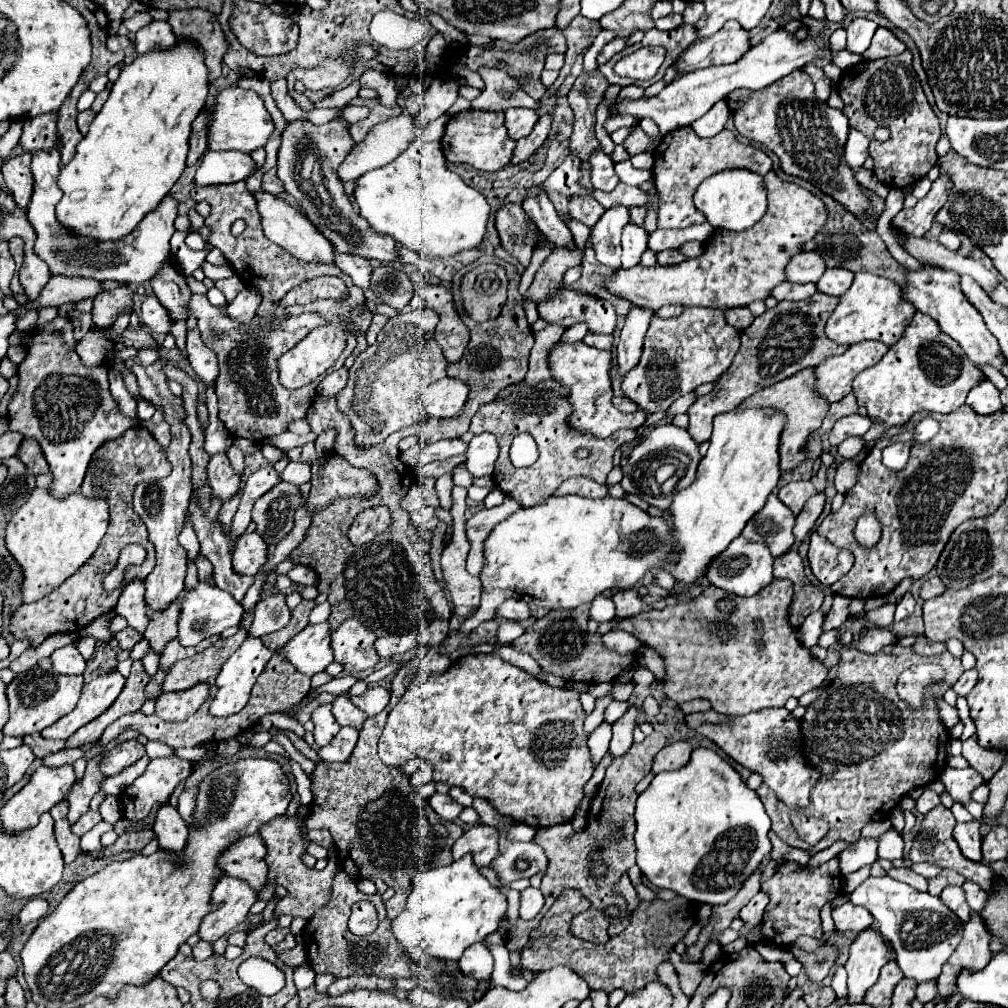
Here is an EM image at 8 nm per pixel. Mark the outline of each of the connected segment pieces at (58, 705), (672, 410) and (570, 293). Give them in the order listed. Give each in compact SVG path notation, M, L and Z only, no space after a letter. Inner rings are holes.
M41 660L31 670L17 674L15 680L7 686L9 722L3 726L5 736L27 736L51 726L61 716L69 714L75 708L81 690L83 690L83 676L55 676L55 672L47 670L47 660Z
M689 393L679 397L674 401L668 409L668 418L673 418L677 414L686 413L689 409L689 406L697 399L695 394Z
M563 286L561 292L551 296L551 300L543 300L537 310L549 324L563 324L569 328L577 322L587 322L589 332L593 334L611 336L615 332L617 314L613 306L607 300L581 290L569 290Z

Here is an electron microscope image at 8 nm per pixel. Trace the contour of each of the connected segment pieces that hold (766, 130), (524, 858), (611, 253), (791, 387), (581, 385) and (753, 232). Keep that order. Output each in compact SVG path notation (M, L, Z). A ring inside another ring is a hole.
M801 68L763 90L739 88L727 96L727 104L731 108L735 128L741 136L765 144L779 156L781 168L787 174L809 180L831 198L839 200L849 212L859 216L867 228L875 228L875 224L869 222L863 214L869 202L859 192L855 176L843 158L843 144L849 132L847 118L843 112L833 110L815 98L811 78Z
M501 842L499 854L491 862L503 882L531 878L549 868L549 858L535 842Z
M613 206L609 208L601 220L591 230L591 246L595 250L595 256L601 264L611 268L621 268L621 228L629 222L629 208L627 206Z
M805 368L803 372L789 376L787 380L781 380L773 386L767 386L767 388L755 392L753 396L749 396L741 404L741 408L753 408L753 406L773 406L773 408L787 414L787 426L781 434L781 446L779 446L779 454L781 454L779 466L783 472L793 470L795 466L799 466L807 458L807 454L805 454L807 436L821 426L823 418L829 412L829 402L823 396L819 396L819 392L815 388L815 368Z
M583 340L579 342L555 342L549 350L549 370L551 378L561 382L569 390L569 404L573 408L571 416L567 418L567 426L577 432L591 432L597 440L603 440L611 434L615 434L621 428L639 428L645 422L645 414L641 410L633 414L619 412L613 404L613 388L611 388L611 354L587 346Z
M775 170L765 174L768 207L765 216L743 232L713 230L705 240L703 254L687 258L673 266L635 266L631 270L619 270L605 280L605 286L631 304L641 308L659 310L665 304L679 304L683 308L707 306L707 308L739 308L749 306L755 300L765 300L771 290L785 282L785 268L801 246L811 240L819 228L827 222L827 208L813 192L785 182Z

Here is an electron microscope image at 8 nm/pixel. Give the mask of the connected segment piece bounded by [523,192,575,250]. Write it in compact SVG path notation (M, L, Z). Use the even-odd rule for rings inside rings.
M539 192L533 198L523 200L523 210L529 214L529 218L535 222L535 226L543 232L543 236L555 244L553 250L559 248L575 248L573 234L565 226L565 222L559 218L555 206L547 198L545 192Z

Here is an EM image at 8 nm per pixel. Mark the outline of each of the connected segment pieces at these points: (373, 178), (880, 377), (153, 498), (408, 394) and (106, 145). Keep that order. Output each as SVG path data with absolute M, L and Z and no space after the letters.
M421 136L409 144L409 148L399 154L393 162L383 168L375 168L365 172L355 184L355 202L359 204L361 216L383 234L395 238L397 244L427 254L431 258L449 258L463 250L477 248L487 234L487 220L491 214L491 206L485 196L463 182L463 178L449 168L445 168L445 158L439 142L427 142Z
M917 312L903 336L889 348L889 352L871 368L863 370L853 380L853 394L859 406L867 408L871 418L885 420L887 426L907 422L915 412L941 412L951 414L965 404L965 398L973 386L977 386L985 374L975 368L955 340L943 336L939 324L923 312Z
M153 362L147 368L135 368L133 372L139 380L141 396L147 398L153 406L165 408L165 422L169 422L171 436L173 436L171 446L167 448L167 460L173 466L171 474L151 482L149 486L137 486L135 496L133 496L133 508L141 516L141 520L145 522L145 526L149 530L149 540L157 550L157 564L145 580L145 588L147 588L145 600L147 600L147 604L151 604L153 610L163 610L183 590L183 578L185 578L185 570L187 570L187 552L177 542L177 536L183 528L185 510L187 510L189 500L191 500L191 460L187 454L189 444L191 444L191 432L189 432L189 426L185 424L185 416L187 416L185 414L185 402L183 402L183 398L177 398L169 392L167 378L161 372L159 362Z
M429 308L397 314L397 316L389 318L389 322L383 326L383 330L377 336L377 342L367 346L355 358L355 364L349 368L349 382L341 390L337 404L339 404L339 410L343 414L347 414L347 418L351 420L351 424L355 428L355 446L357 448L373 448L373 446L381 444L389 434L393 434L401 428L425 422L429 418L427 412L423 412L419 392L425 386L433 384L435 380L443 378L445 370L447 370L447 360L445 360L439 344L433 338L435 326L437 326L437 316Z
M177 40L167 50L155 46L123 66L73 160L61 168L57 184L65 196L57 204L59 222L97 240L119 240L129 234L185 170L191 122L205 108L207 94L203 52L187 40Z

